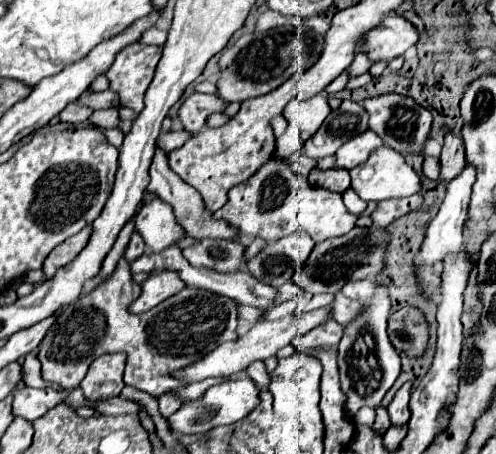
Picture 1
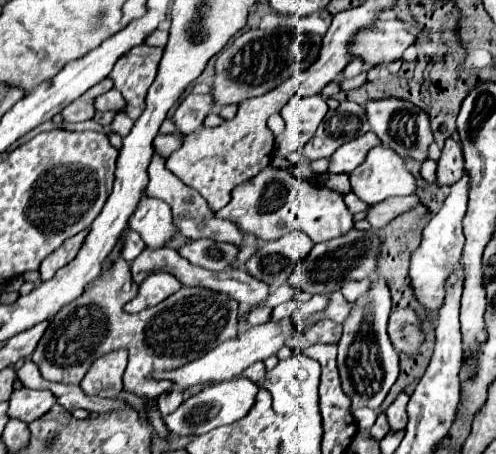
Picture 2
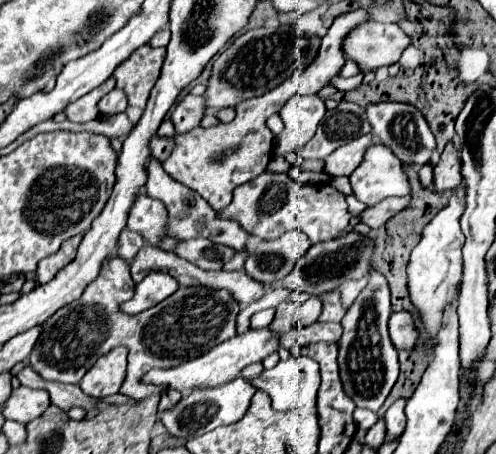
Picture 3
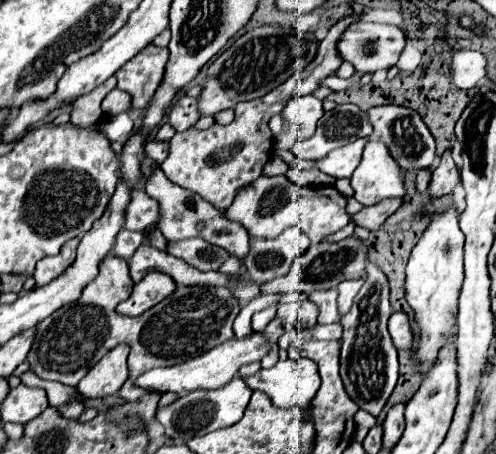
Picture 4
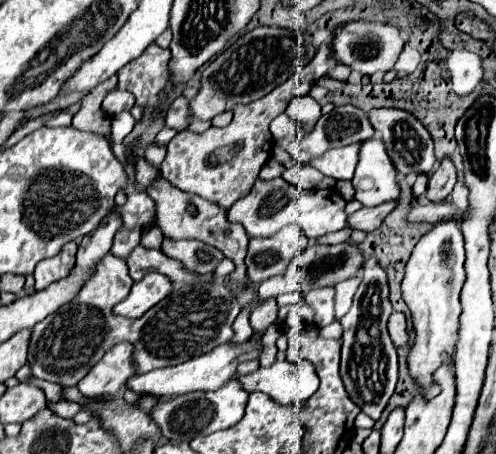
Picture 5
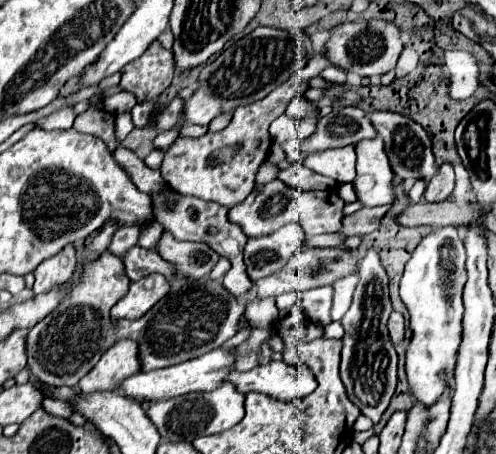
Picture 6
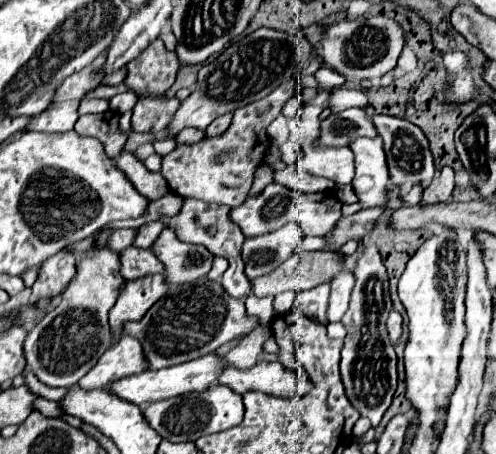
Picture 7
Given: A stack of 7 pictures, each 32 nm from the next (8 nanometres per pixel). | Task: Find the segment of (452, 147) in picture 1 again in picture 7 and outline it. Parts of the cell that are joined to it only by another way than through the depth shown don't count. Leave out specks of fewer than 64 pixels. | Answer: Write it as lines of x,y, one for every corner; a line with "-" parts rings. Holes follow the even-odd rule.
444,166
436,178
432,180
430,186
424,188
422,194
422,204
438,204
438,202
448,202
454,190
454,170

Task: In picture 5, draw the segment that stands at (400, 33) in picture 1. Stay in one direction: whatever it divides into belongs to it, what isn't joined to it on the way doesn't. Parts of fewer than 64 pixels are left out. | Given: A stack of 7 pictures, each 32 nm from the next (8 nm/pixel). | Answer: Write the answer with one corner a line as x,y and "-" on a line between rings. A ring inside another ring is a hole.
356,20
356,22
348,22
340,34
336,34
334,42
334,58
342,64
348,64
354,72
360,74
368,74
372,76
374,72
388,72
394,68
402,48
404,48
404,40
400,36
400,30
396,26
390,24
380,24
380,22
364,22
364,20

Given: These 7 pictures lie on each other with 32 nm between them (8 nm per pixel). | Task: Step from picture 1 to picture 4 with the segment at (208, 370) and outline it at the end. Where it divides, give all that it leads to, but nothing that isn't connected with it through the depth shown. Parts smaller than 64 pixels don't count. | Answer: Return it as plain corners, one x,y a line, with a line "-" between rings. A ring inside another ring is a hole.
252,332
244,338
232,338
232,340
212,348
210,352
206,352
198,358
186,360
184,364
170,366
170,368
152,368
150,372
142,374
136,380
136,386
152,388
152,390
158,390
158,392
178,392
178,394
192,392
192,390
198,390
198,388
214,390
214,388
228,384
234,376
238,376
238,370
242,366
246,366
250,362
260,362
268,352
270,352
270,342
266,338
266,332

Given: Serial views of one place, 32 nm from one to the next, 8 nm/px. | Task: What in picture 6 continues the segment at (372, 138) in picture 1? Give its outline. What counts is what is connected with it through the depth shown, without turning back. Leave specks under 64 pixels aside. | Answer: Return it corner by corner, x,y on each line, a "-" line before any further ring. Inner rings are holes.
354,146
344,148
330,148
320,154
310,154
302,166
316,170
322,176
328,176
336,182
352,182
354,180
354,166
356,166
356,150

